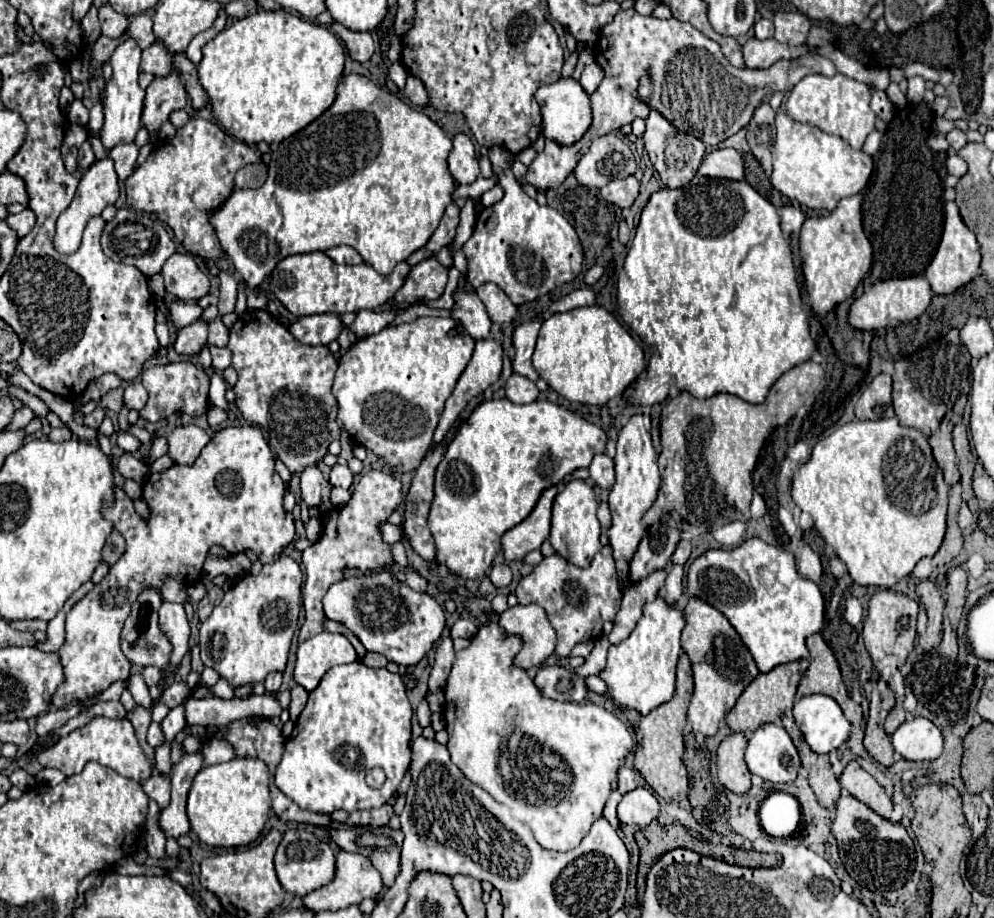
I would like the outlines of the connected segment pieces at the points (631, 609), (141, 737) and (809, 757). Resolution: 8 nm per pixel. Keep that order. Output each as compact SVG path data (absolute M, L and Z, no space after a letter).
M656 569L640 585L626 589L624 599L622 599L622 605L620 605L620 611L616 613L616 619L614 619L614 629L608 635L608 639L610 639L612 645L624 641L630 635L630 631L634 629L634 623L642 615L642 611L640 611L642 609L642 603L646 603L646 601L650 601L650 599L654 599L658 595L660 587L664 587L666 575L668 575L666 569Z
M136 705L132 711L126 713L126 719L134 725L134 733L138 737L138 741L142 743L142 749L146 751L146 755L150 755L150 759L154 761L154 749L146 743L146 731L150 727L152 721L152 709L146 709L142 705Z
M790 711L782 717L782 725L788 731L788 735L792 737L794 745L796 745L796 749L800 753L802 767L808 771L808 783L810 783L818 803L822 807L826 807L826 809L834 809L834 805L836 805L836 801L840 797L840 783L838 783L836 775L832 773L828 755L818 755L808 747L808 743L804 741L800 729L794 723Z

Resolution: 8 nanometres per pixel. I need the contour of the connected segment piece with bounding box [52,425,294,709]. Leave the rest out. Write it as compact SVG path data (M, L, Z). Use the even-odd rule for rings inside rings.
M240 425L220 429L208 445L202 449L200 457L192 465L172 465L166 473L150 477L146 481L146 503L150 507L150 521L144 523L138 519L132 499L118 487L114 487L114 505L104 507L104 515L112 521L126 539L126 553L118 563L114 563L108 575L98 583L88 595L84 595L66 615L66 641L58 649L60 663L64 669L64 683L56 689L52 705L64 709L76 701L82 701L90 695L106 691L116 681L126 681L130 677L130 661L120 649L120 631L130 613L132 603L144 585L160 587L166 575L174 575L180 583L194 583L200 579L202 563L212 545L226 547L228 553L242 553L246 549L256 551L262 563L272 563L278 559L282 549L294 541L294 523L282 507L284 483L274 467L274 455L264 439L258 425Z

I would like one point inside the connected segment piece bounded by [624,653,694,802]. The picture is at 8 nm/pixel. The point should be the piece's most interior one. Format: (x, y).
(659, 757)

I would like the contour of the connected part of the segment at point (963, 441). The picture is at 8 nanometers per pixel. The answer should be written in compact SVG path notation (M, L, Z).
M956 425L954 427L954 447L956 447L956 455L960 461L960 473L962 473L962 499L968 503L970 511L974 515L978 515L978 501L976 495L972 491L972 471L974 471L974 457L970 451L970 443L968 443L968 433L964 425Z

